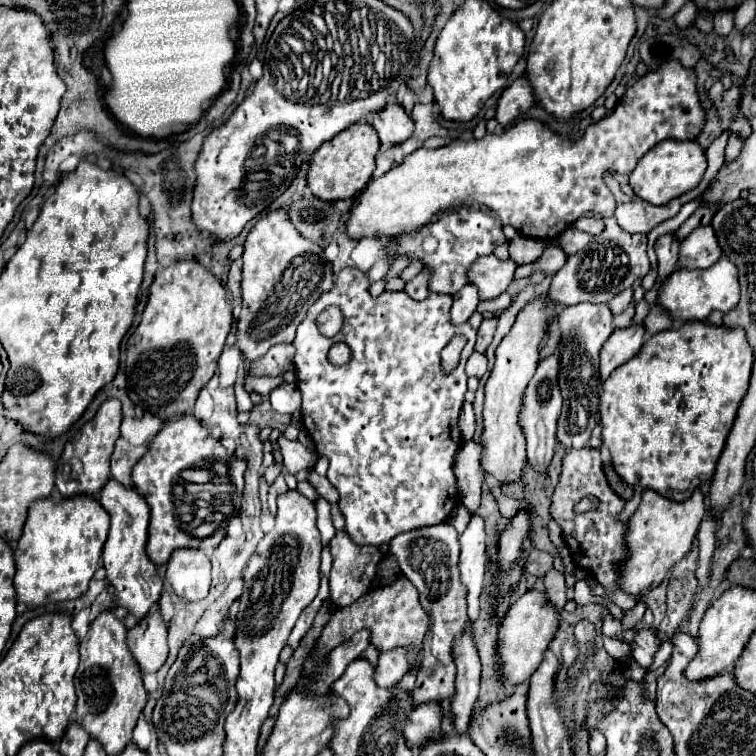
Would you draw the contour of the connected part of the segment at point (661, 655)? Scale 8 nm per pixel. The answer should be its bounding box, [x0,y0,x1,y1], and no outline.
[647,638,673,672]

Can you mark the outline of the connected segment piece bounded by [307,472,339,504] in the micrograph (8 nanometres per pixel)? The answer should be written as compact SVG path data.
M315 472L307 478L313 486L315 486L315 490L317 490L317 494L319 496L323 496L329 504L335 504L337 500L339 500L339 494L335 492L335 486L327 480L327 478L323 478L323 476L317 476Z

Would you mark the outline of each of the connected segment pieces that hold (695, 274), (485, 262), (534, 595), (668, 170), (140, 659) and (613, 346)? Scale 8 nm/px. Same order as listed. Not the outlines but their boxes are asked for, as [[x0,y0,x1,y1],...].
[[659,256,739,320],[471,254,517,300],[497,590,559,684],[629,140,707,206],[127,610,167,674],[601,324,647,380]]

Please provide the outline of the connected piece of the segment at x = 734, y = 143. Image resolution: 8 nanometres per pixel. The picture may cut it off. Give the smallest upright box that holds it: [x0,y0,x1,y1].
[724,134,743,164]

